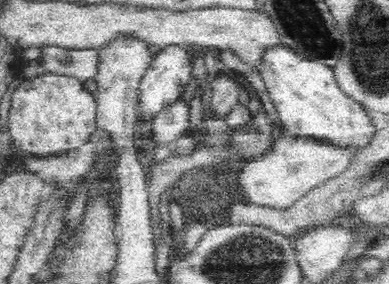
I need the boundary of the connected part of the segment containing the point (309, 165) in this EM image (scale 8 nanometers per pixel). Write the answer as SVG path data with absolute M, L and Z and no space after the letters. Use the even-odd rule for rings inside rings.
M284 134L275 139L272 150L263 157L246 162L236 184L247 204L287 209L317 185L345 171L356 153L351 148L331 146L310 137Z

